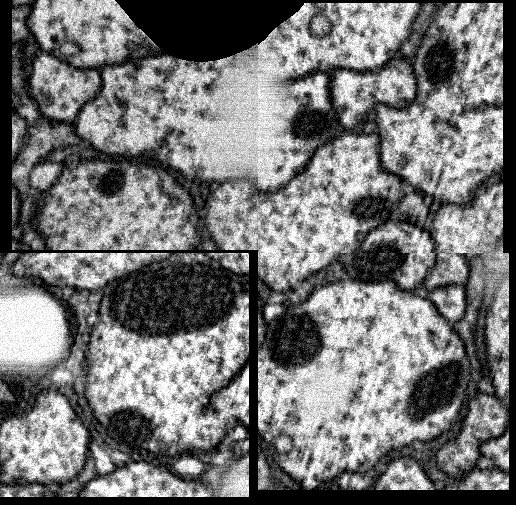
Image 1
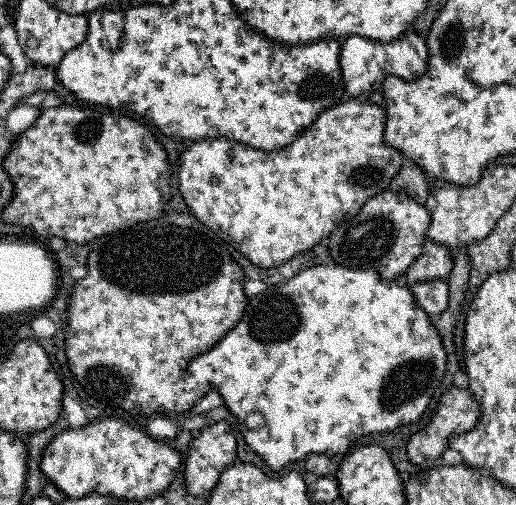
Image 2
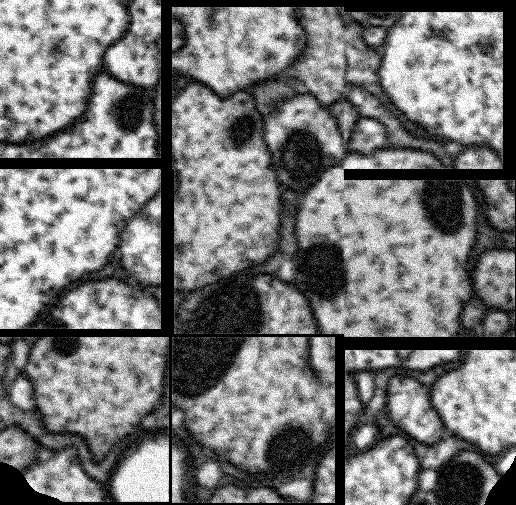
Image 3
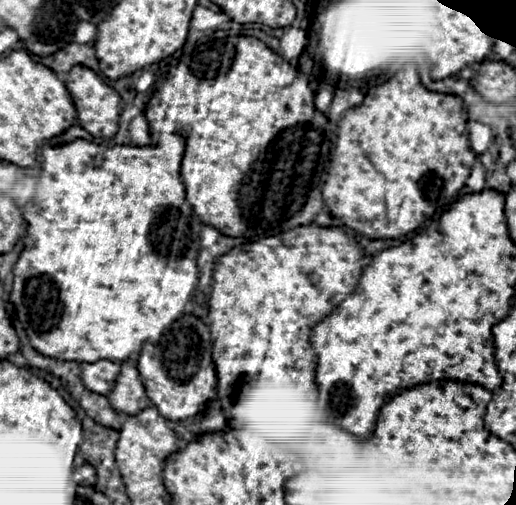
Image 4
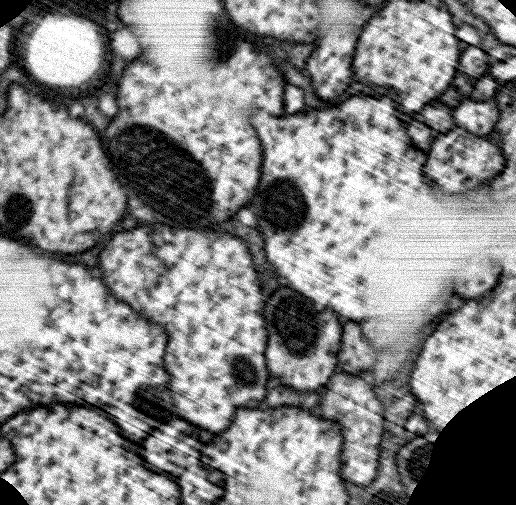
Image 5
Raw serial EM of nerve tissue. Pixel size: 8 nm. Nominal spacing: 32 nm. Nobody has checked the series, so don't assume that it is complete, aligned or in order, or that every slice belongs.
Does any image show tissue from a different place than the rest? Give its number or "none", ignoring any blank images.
none

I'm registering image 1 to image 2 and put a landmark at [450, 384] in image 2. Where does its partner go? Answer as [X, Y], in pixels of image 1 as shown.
[475, 389]

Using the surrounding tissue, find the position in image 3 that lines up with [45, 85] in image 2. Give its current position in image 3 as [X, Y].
[4, 353]

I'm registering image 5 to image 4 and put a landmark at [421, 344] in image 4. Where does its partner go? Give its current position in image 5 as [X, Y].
[60, 365]

